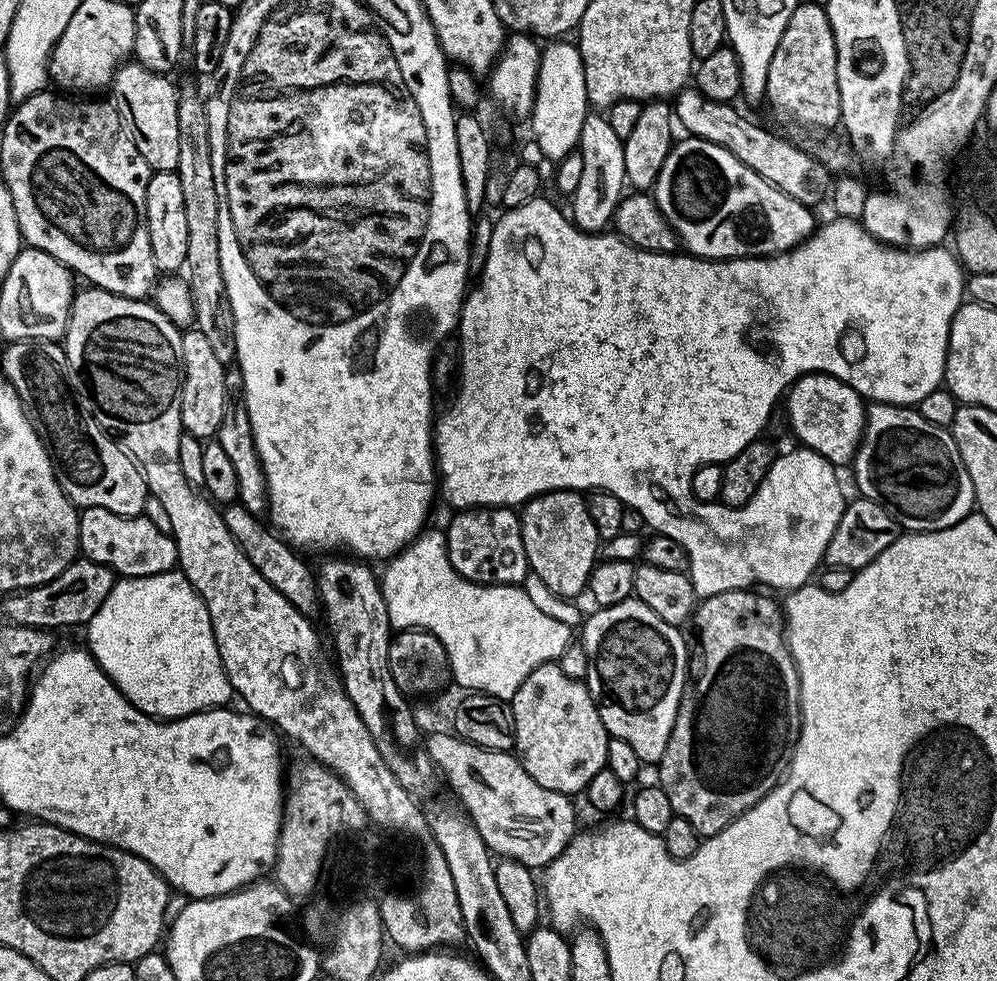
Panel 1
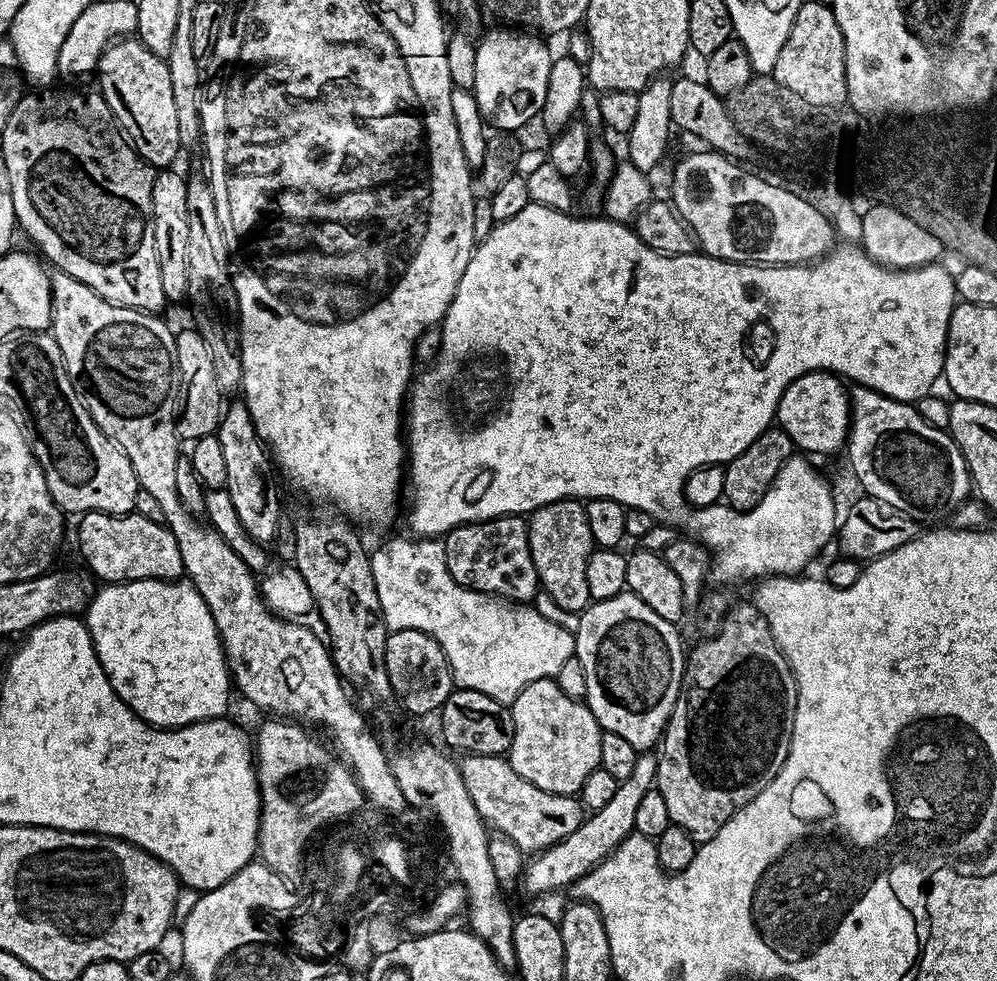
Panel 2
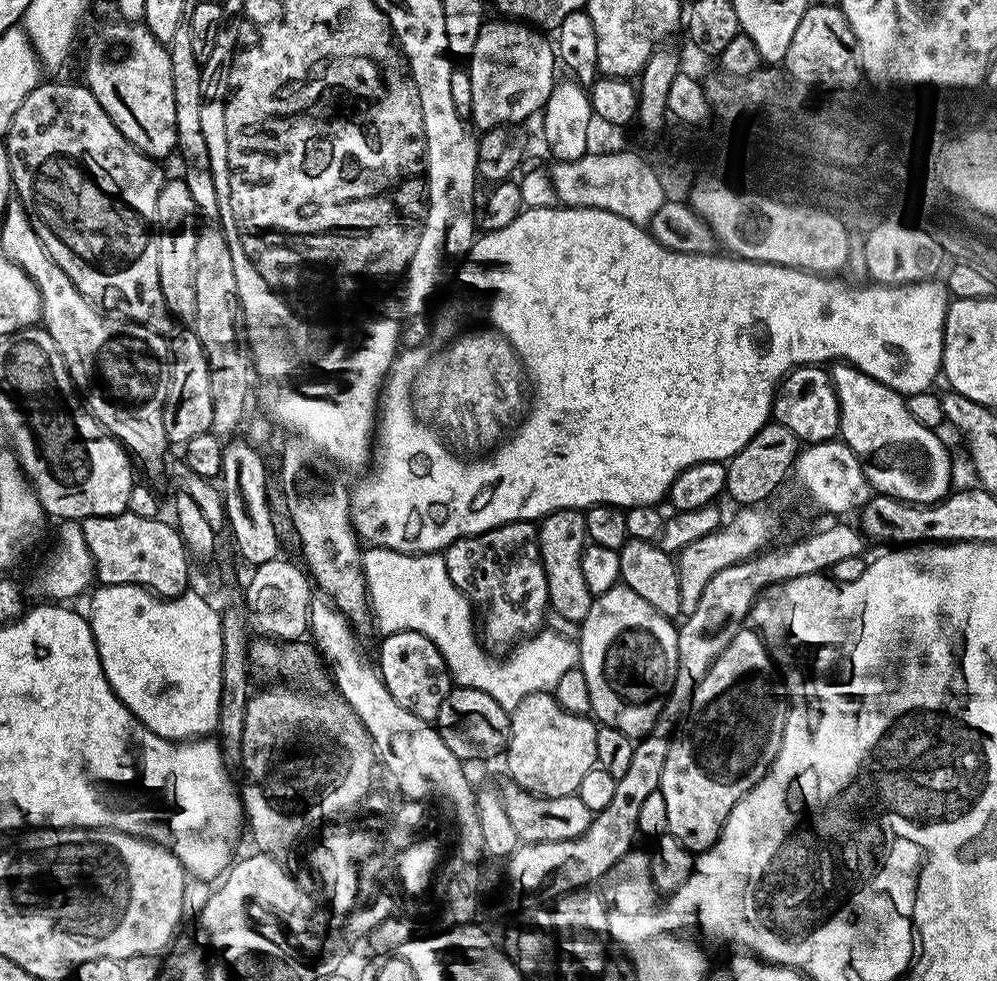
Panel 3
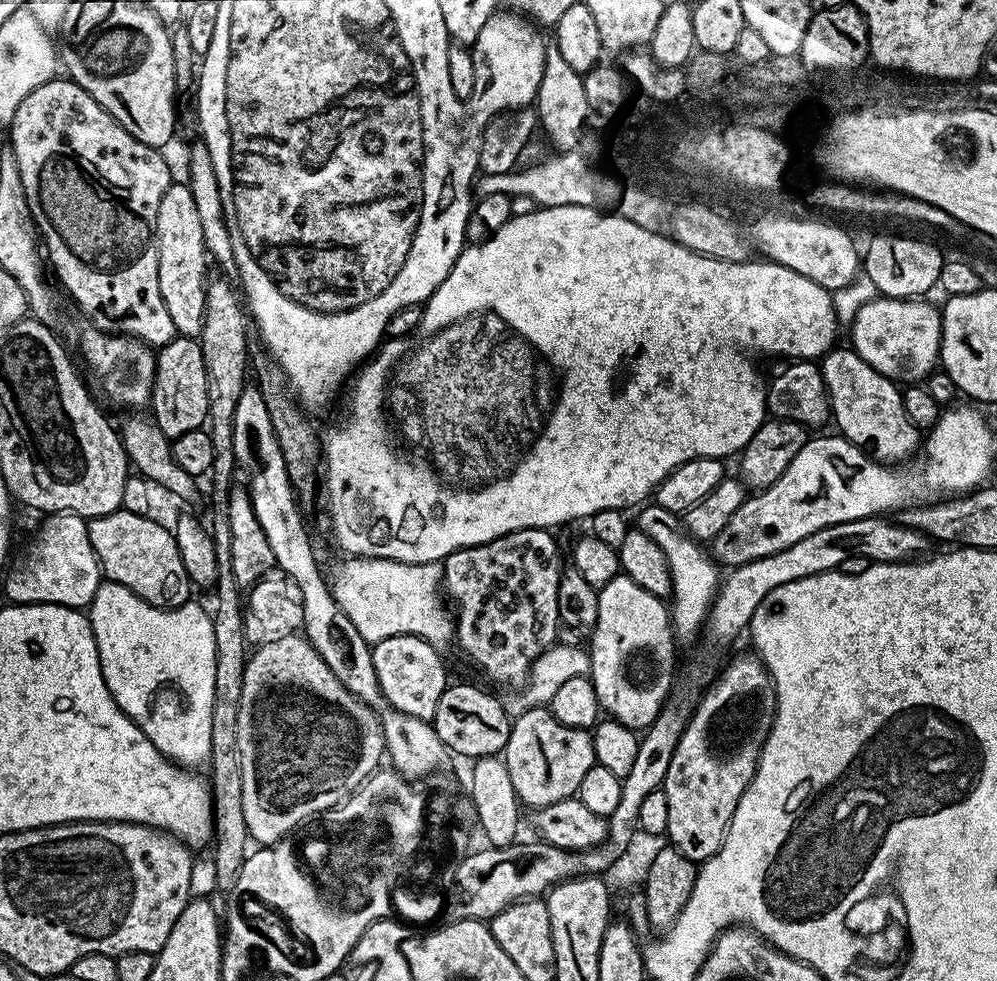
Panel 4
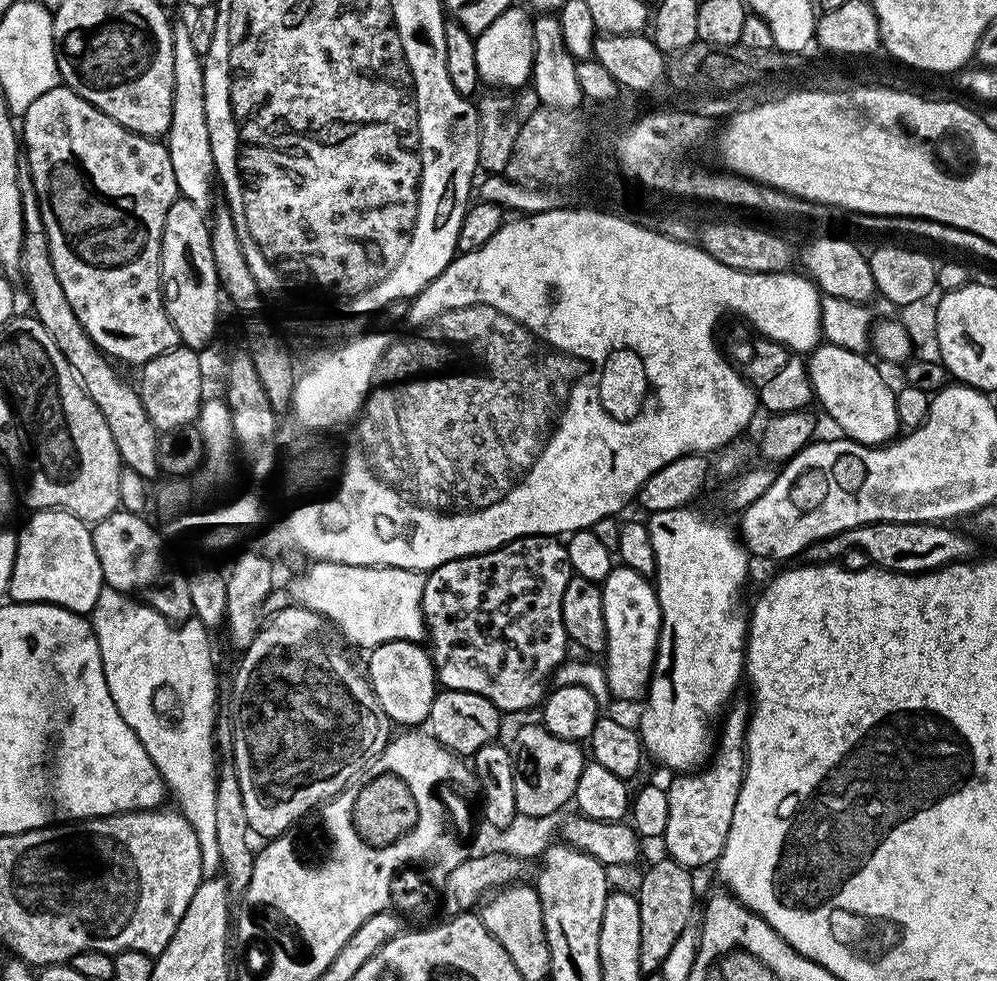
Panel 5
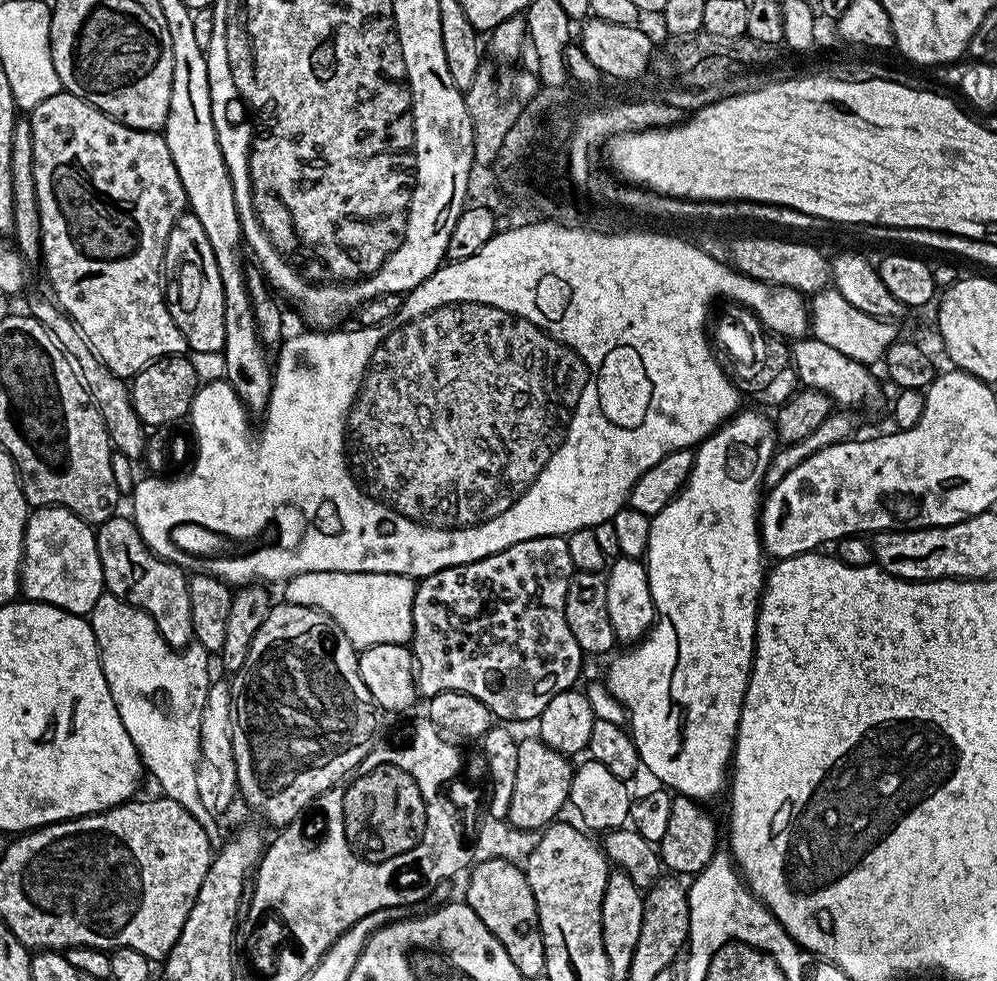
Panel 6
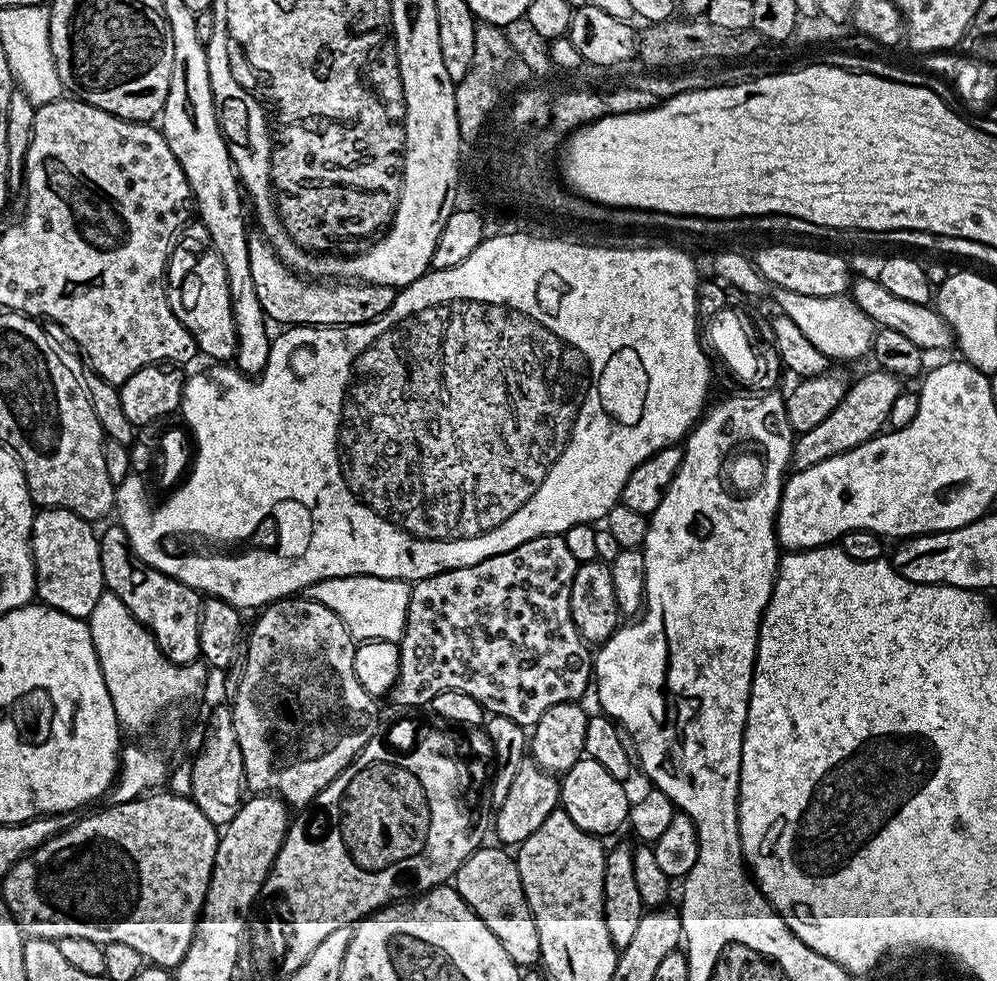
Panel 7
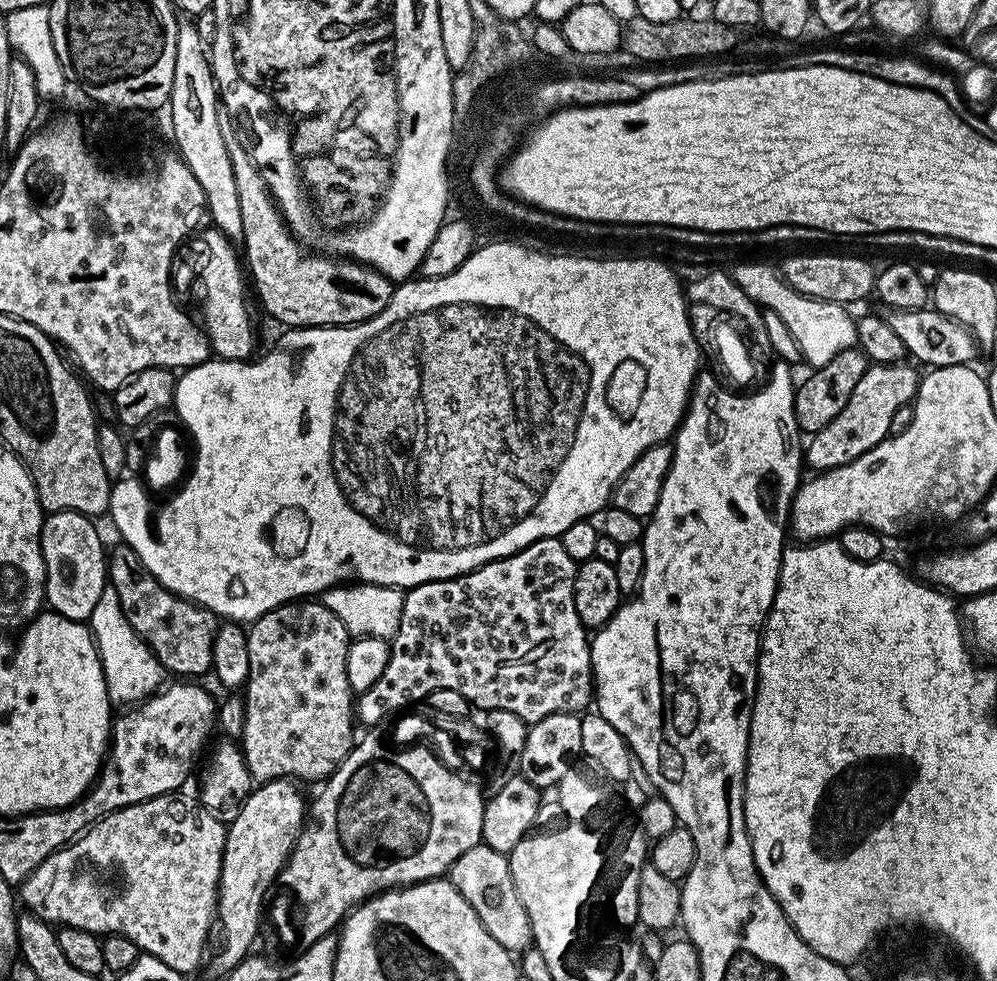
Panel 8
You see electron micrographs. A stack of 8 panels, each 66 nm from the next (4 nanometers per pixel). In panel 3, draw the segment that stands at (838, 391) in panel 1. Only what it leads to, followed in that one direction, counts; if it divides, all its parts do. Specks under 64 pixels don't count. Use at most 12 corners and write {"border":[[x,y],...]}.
{"border":[[799,365],[773,397],[773,421],[804,444],[839,433],[831,373]]}

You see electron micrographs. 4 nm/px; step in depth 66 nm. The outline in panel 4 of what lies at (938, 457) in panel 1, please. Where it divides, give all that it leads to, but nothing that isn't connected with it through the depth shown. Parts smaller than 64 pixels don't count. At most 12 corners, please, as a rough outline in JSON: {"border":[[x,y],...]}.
{"border":[[851,347],[819,365],[839,435],[882,464],[921,447],[897,381]]}

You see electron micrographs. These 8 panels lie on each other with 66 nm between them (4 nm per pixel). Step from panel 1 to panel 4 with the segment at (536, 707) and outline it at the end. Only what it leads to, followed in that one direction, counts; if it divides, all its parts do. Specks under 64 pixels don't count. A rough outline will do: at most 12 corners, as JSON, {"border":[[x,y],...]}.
{"border":[[547,707],[512,720],[502,759],[528,810],[573,799],[591,731]]}

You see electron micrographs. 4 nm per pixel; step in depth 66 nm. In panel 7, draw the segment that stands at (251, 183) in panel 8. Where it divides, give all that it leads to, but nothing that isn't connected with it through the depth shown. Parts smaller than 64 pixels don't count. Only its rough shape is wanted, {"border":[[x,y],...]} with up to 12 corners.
{"border":[[259,234],[250,275],[280,326],[374,322],[397,289],[297,276]]}

